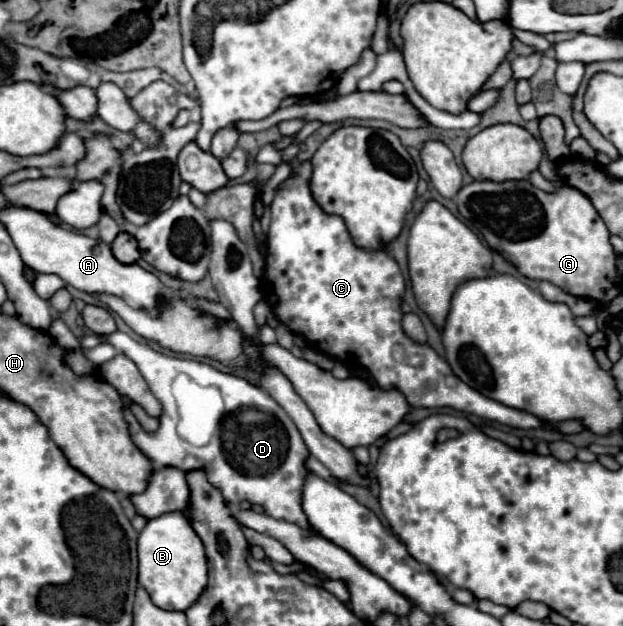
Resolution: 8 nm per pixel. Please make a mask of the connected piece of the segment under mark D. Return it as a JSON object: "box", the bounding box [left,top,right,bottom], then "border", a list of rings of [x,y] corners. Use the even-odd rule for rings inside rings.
{"box":[107,330,317,534],"border":[[[119,330],[109,334],[107,340],[111,344],[115,344],[115,348],[119,352],[133,358],[139,372],[147,380],[151,392],[163,404],[159,428],[153,434],[149,434],[141,426],[137,426],[137,420],[133,418],[131,410],[123,408],[123,418],[129,426],[133,444],[153,464],[181,468],[183,472],[203,470],[207,480],[217,490],[221,490],[223,498],[229,500],[229,504],[241,504],[243,500],[247,500],[251,504],[261,504],[267,516],[297,524],[299,528],[303,528],[311,534],[317,534],[313,530],[311,522],[307,520],[307,514],[301,508],[303,486],[305,486],[305,478],[309,476],[309,470],[305,468],[309,450],[307,450],[297,426],[293,424],[293,420],[267,392],[263,392],[259,386],[251,384],[249,380],[245,380],[241,376],[221,372],[205,362],[161,354]],[[181,372],[189,374],[199,386],[217,386],[225,400],[225,412],[227,412],[229,420],[225,422],[223,430],[213,436],[209,446],[203,446],[203,448],[191,446],[189,442],[181,440],[181,436],[177,434],[177,424],[181,420],[181,414],[179,414],[177,400],[173,396],[173,380]]]}

